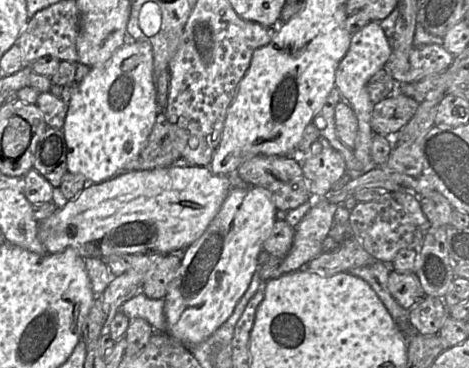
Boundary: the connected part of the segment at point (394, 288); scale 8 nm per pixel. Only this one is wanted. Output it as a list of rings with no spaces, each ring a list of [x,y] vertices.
[[[391,271],[388,278],[388,288],[396,301],[406,310],[410,310],[425,296],[417,275]]]

